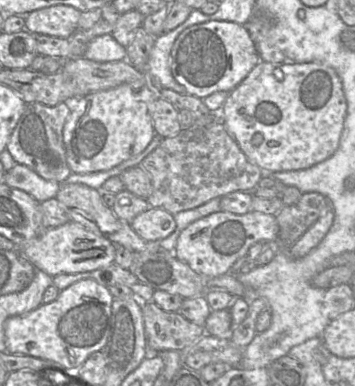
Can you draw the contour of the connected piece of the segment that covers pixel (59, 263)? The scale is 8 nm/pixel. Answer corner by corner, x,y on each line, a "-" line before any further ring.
74,221
45,229
30,242
17,247
23,251
25,257
36,269
44,271
51,277
104,268
114,263
116,255
115,245
111,241

